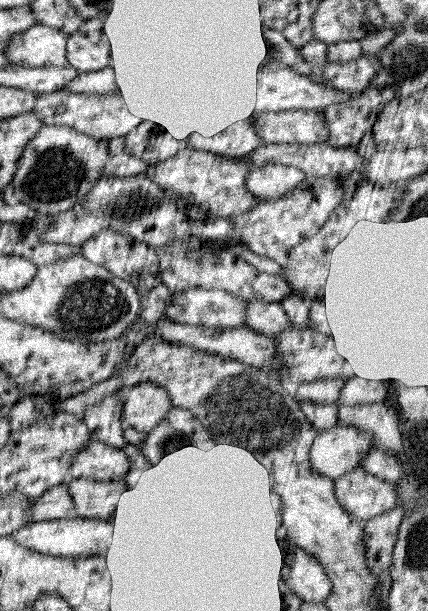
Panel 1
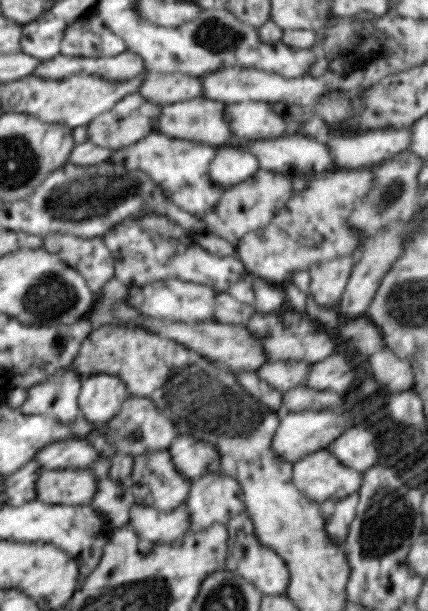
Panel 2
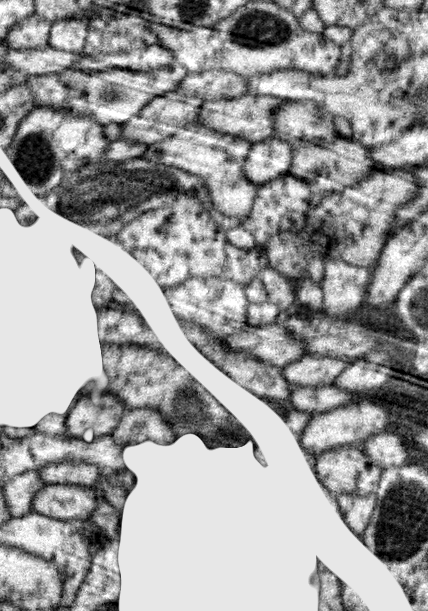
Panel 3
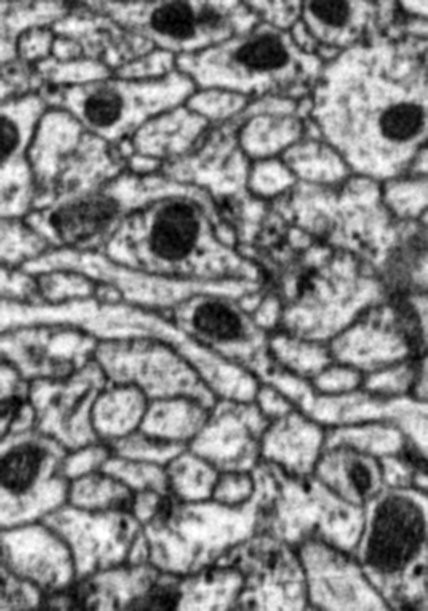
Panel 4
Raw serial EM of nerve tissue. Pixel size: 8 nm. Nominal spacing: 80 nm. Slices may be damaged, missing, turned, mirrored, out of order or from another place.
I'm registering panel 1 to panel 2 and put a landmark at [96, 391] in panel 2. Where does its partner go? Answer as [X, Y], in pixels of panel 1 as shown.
[141, 401]

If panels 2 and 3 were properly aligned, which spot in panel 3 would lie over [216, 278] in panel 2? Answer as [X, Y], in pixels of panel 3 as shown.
[237, 278]

